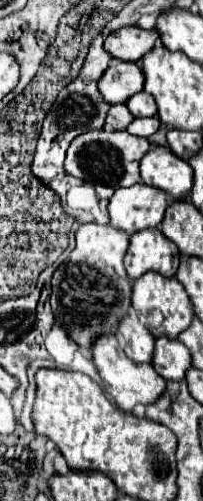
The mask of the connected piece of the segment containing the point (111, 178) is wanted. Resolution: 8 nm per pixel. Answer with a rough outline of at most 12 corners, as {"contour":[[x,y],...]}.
{"contour":[[84,132],[64,168],[90,184],[140,182],[146,138]]}

